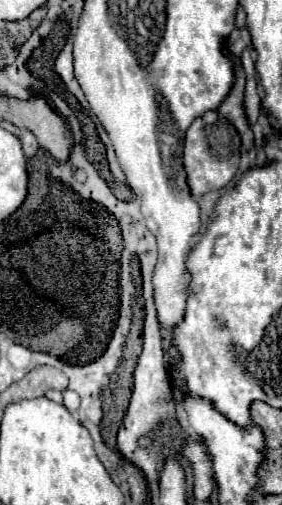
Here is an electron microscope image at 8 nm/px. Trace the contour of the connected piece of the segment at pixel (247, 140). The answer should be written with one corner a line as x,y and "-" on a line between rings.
235,59
237,69
235,69
235,85
229,93
229,97
223,101
223,105
217,109
219,113
223,113
223,117
227,117
239,131
241,139
243,139
243,151
249,151
253,147
253,131
251,125
247,121
245,115
245,105
243,105
243,93
245,93
245,75
241,69
241,61

